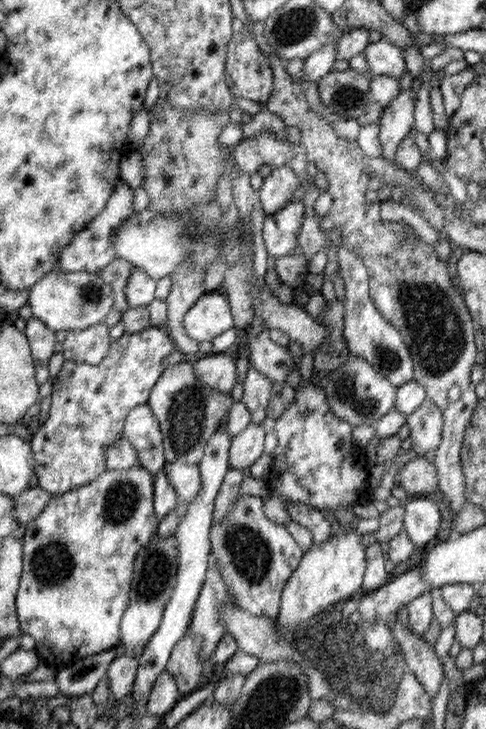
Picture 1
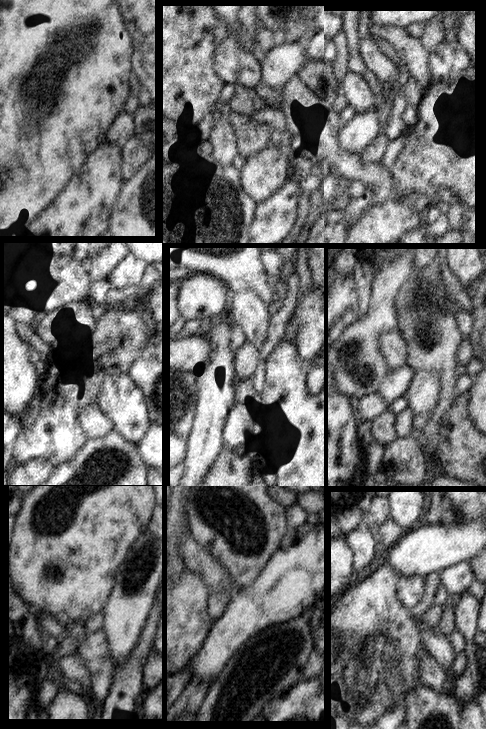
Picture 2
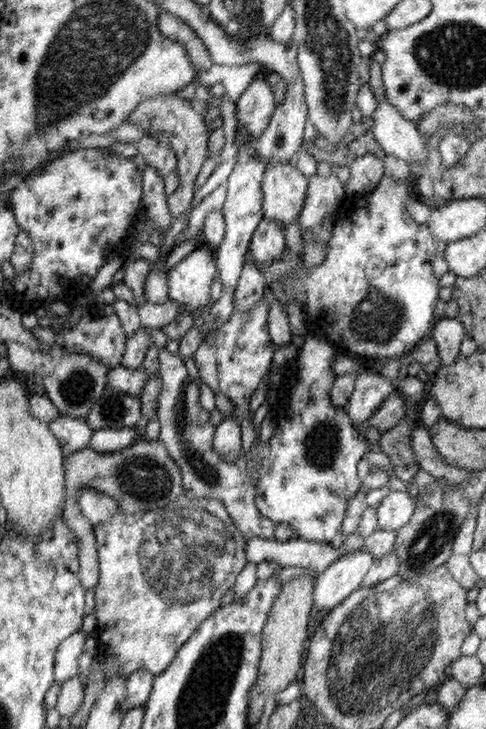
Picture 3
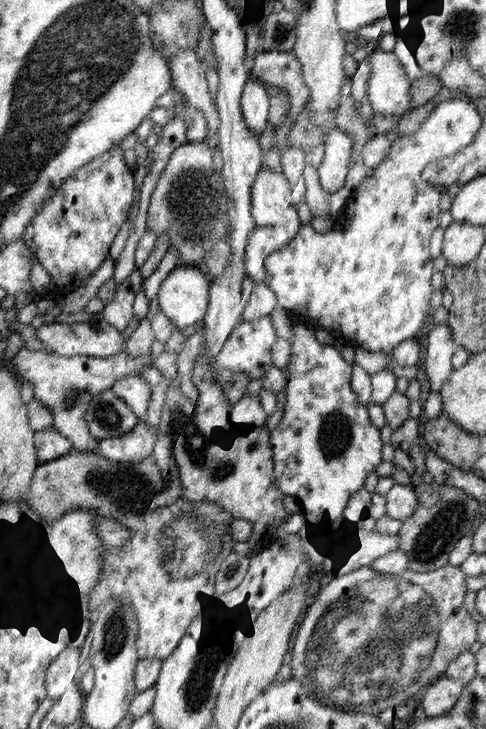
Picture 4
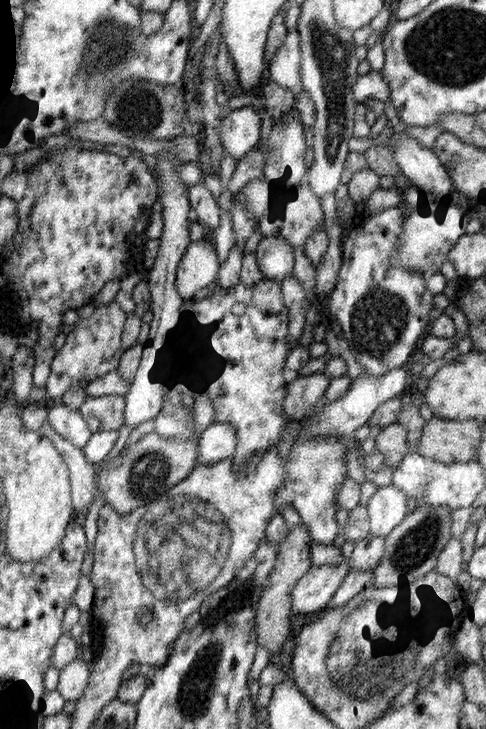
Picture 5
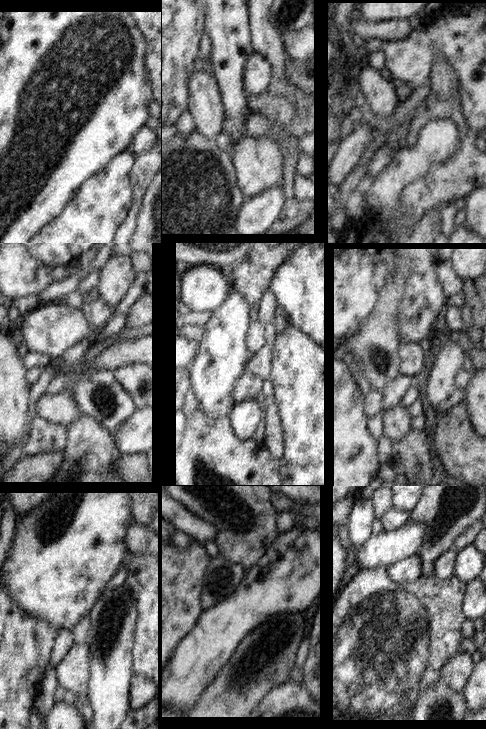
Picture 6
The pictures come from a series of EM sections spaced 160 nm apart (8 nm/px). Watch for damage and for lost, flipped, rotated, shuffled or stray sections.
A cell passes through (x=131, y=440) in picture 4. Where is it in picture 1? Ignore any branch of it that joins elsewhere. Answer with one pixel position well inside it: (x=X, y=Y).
(x=186, y=478)

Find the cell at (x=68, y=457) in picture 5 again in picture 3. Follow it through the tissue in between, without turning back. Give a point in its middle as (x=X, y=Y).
(x=96, y=507)

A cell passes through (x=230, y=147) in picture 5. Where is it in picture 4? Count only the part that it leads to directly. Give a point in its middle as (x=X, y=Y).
(x=255, y=104)

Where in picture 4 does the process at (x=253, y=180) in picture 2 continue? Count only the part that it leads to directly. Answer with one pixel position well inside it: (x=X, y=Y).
(x=273, y=205)

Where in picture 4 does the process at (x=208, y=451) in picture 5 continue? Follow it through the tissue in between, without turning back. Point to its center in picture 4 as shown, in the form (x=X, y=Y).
(x=247, y=415)

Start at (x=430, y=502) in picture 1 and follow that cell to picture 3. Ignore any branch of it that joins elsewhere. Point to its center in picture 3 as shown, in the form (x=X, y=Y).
(x=395, y=510)

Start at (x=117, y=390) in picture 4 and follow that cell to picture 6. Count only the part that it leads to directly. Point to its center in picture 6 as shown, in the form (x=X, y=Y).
(x=145, y=384)

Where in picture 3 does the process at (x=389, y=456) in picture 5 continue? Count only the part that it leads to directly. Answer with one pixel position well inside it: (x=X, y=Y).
(x=396, y=443)

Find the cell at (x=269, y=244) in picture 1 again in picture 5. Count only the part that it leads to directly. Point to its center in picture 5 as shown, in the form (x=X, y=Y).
(x=276, y=258)

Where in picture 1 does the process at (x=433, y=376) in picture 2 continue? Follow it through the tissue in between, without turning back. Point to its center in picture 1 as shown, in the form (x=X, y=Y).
(x=426, y=423)

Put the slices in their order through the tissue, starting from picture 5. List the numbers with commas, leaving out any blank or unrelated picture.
5, 3, 4, 6, 2, 1

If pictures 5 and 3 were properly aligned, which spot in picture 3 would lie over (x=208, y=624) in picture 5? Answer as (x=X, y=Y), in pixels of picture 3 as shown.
(x=216, y=628)

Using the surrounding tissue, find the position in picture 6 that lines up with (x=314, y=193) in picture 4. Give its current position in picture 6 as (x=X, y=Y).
(x=299, y=192)

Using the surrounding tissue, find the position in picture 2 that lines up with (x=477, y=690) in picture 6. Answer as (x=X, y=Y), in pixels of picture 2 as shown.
(x=476, y=705)

